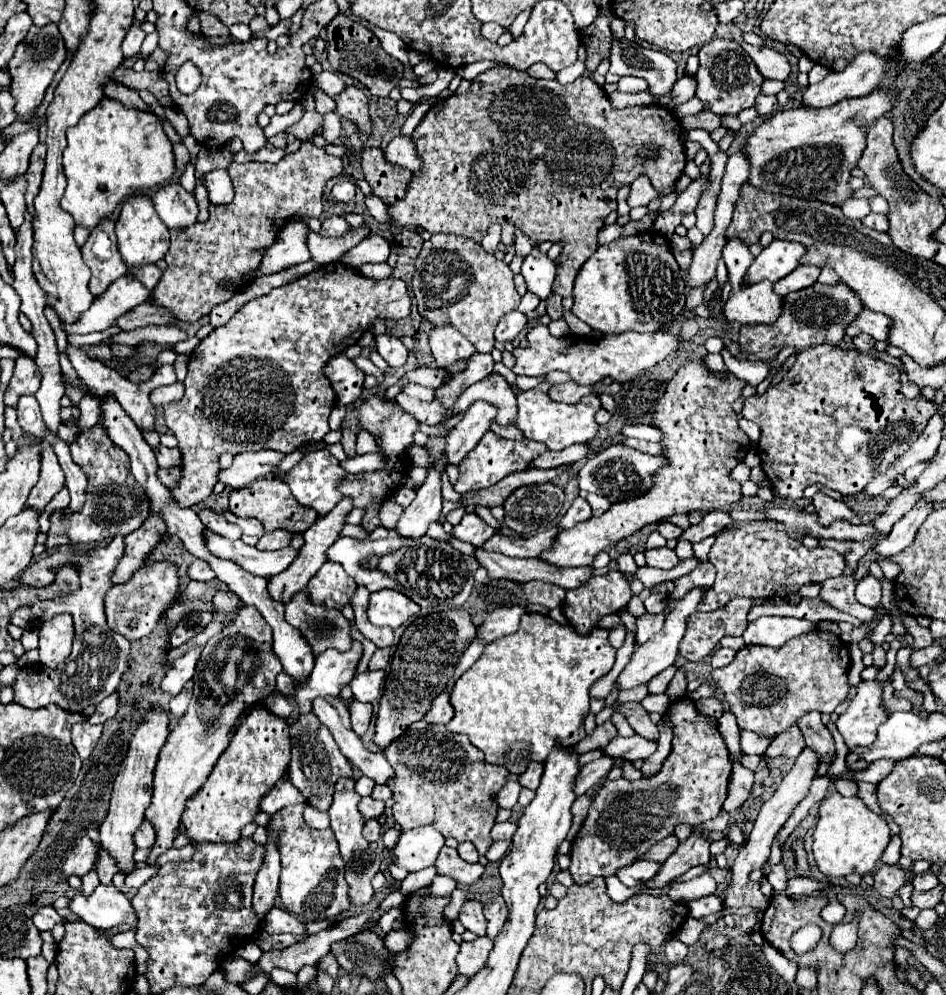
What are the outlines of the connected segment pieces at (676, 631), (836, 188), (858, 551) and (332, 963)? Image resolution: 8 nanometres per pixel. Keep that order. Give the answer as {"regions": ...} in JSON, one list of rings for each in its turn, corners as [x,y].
{"regions":[[[[696,587],[696,591],[688,591],[688,595],[684,595],[684,597],[680,597],[680,599],[674,599],[674,607],[672,607],[672,611],[666,615],[666,621],[664,621],[662,631],[656,633],[652,639],[648,639],[644,645],[638,645],[638,647],[634,649],[634,655],[632,655],[630,663],[624,667],[624,671],[620,673],[620,677],[618,677],[618,681],[616,681],[618,689],[632,689],[632,687],[636,687],[636,685],[640,685],[640,683],[648,683],[654,675],[658,675],[658,673],[664,671],[666,667],[674,665],[674,661],[676,661],[676,657],[678,657],[680,639],[684,637],[684,631],[686,631],[686,627],[688,627],[688,615],[690,615],[692,611],[698,611],[700,599],[704,599],[706,591],[708,591],[708,587],[702,587],[702,589]]],[[[872,91],[866,97],[842,99],[832,107],[798,107],[776,111],[764,121],[746,141],[744,151],[750,157],[748,183],[768,191],[800,199],[816,199],[830,205],[840,205],[852,197],[848,187],[850,171],[856,167],[864,147],[868,127],[892,111],[898,91]]],[[[820,539],[820,545],[822,547],[830,547],[830,549],[836,549],[840,555],[846,557],[846,569],[844,569],[844,575],[850,575],[858,561],[866,555],[868,549],[872,549],[876,543],[858,543],[858,541],[834,541],[834,539]]],[[[328,953],[324,959],[320,959],[320,963],[316,965],[316,969],[328,973],[332,979],[338,979],[338,973],[340,973],[340,965],[336,963],[336,959],[334,959],[332,953]]]]}

